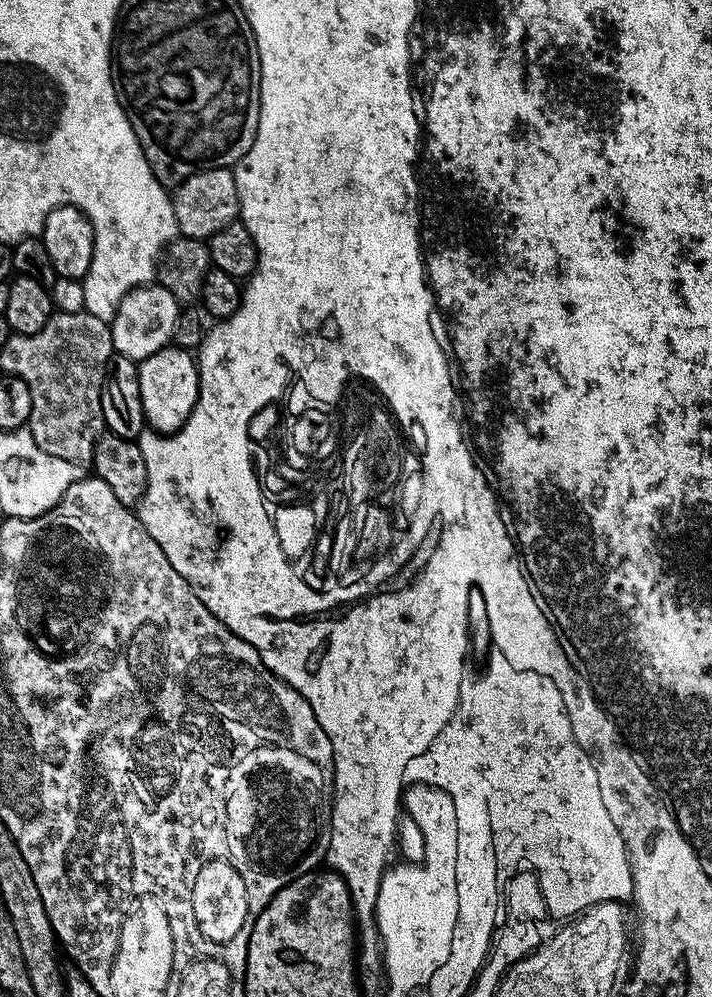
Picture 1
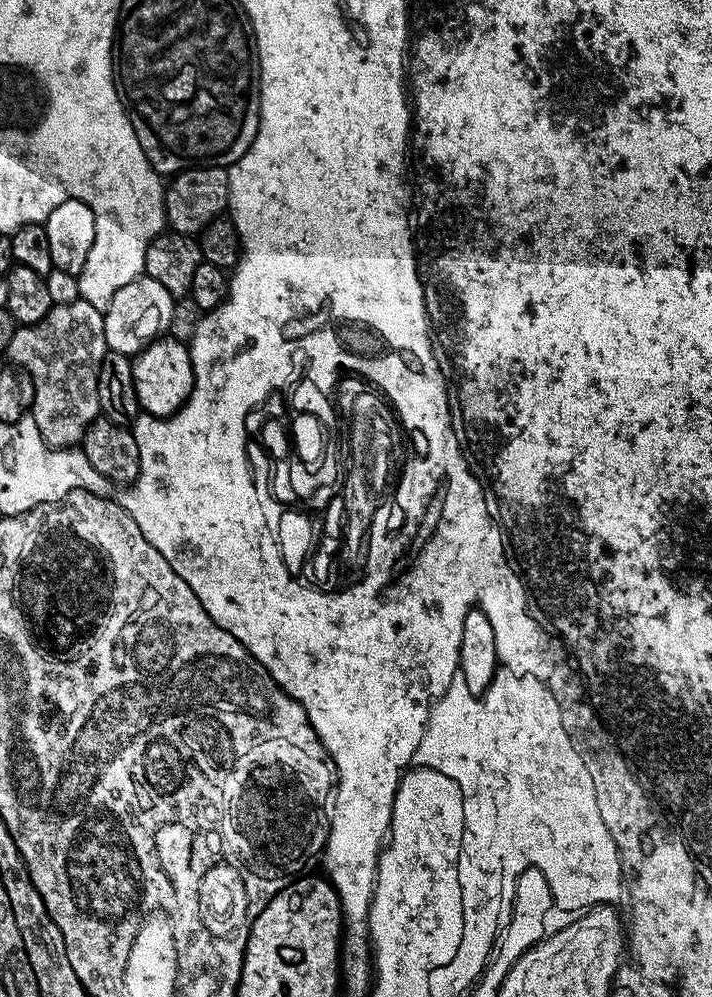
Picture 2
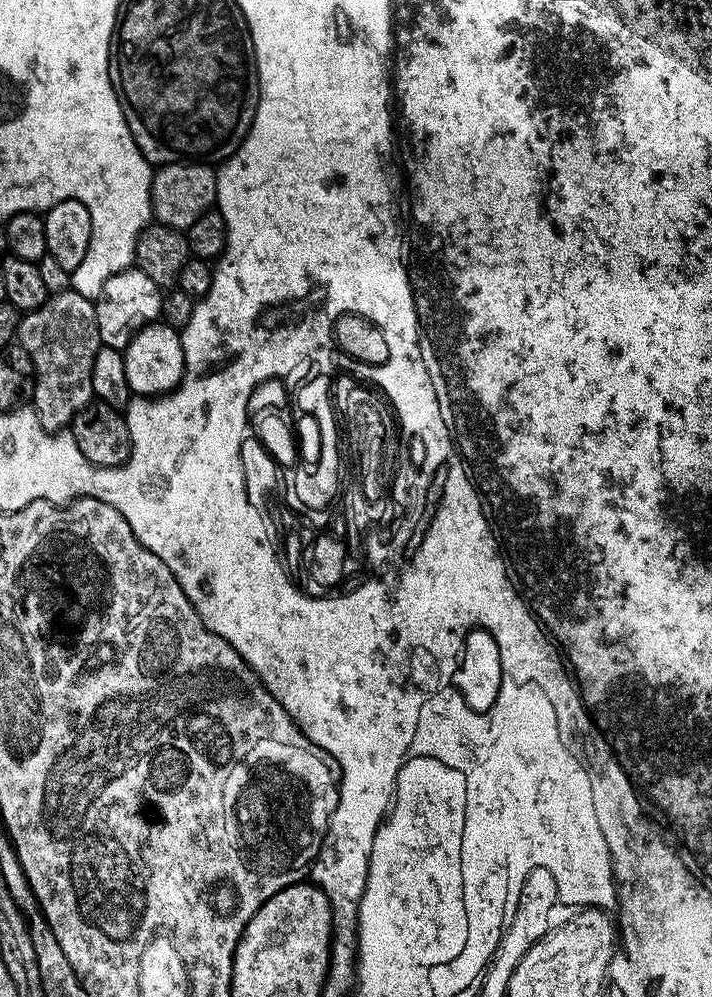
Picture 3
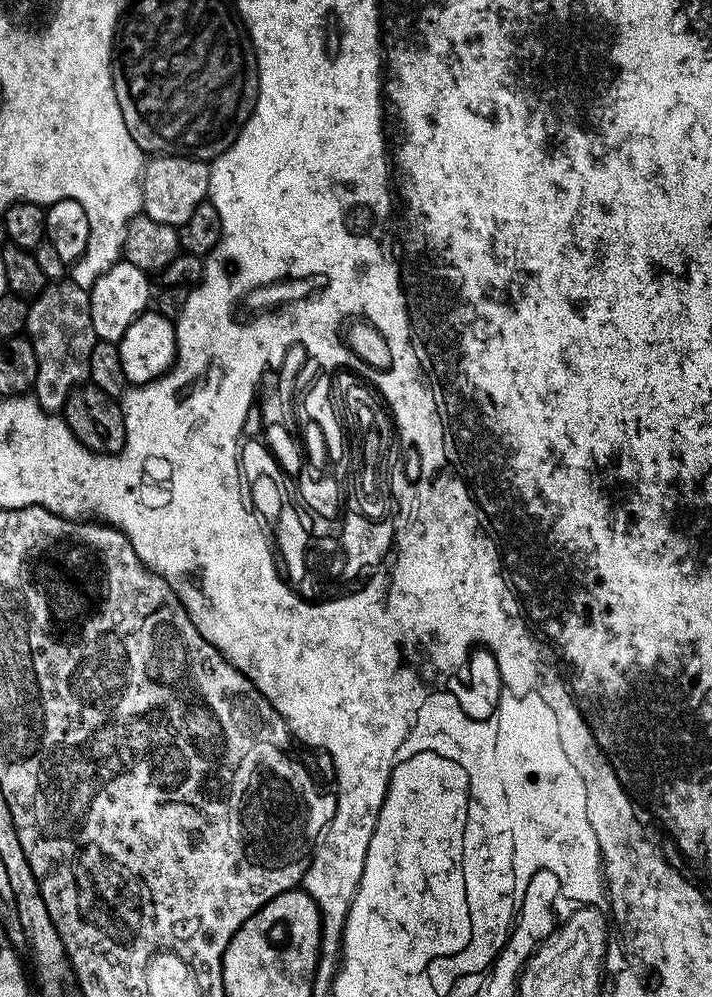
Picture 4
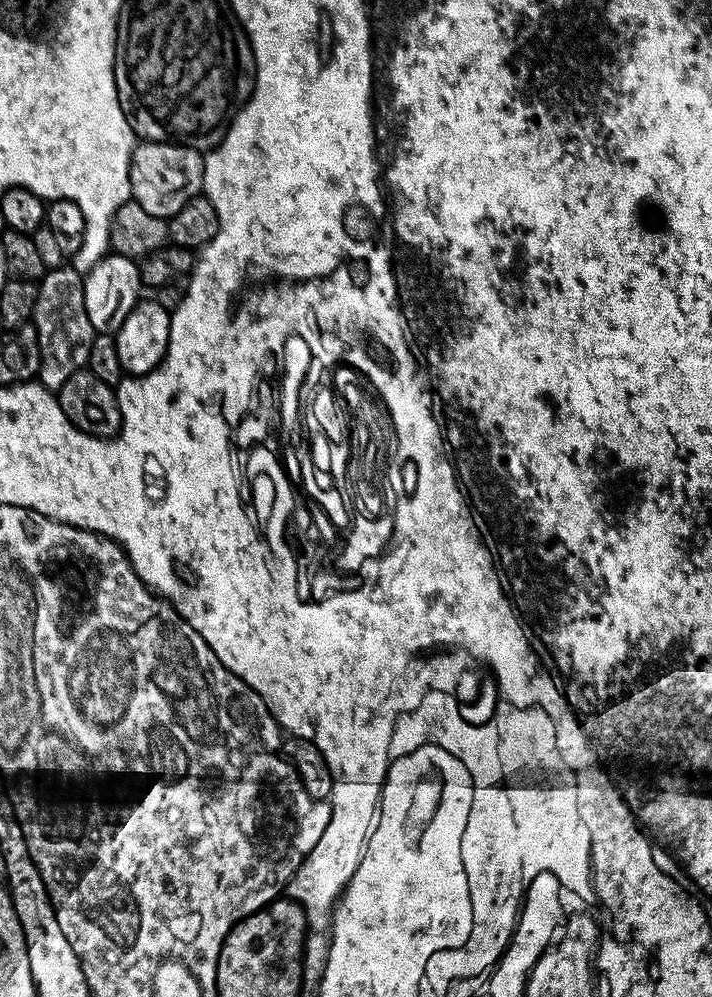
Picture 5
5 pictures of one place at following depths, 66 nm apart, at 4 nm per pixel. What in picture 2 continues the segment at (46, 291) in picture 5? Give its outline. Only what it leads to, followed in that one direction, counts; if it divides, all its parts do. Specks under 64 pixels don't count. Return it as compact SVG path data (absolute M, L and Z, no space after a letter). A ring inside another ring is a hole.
M82 298L69 304L53 304L42 322L17 327L6 356L7 359L12 359L9 361L15 367L25 368L34 382L34 402L30 414L38 426L38 434L42 434L42 438L51 448L77 447L83 441L88 425L101 415L98 370L107 352L104 313Z

